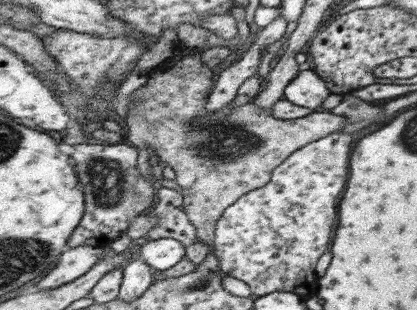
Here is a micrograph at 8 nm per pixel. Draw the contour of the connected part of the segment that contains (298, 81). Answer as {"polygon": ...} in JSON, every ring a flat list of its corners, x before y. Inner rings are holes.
{"polygon":[[314,69,303,70,285,89,285,99,291,103,320,111,323,101,331,95,327,82]]}

